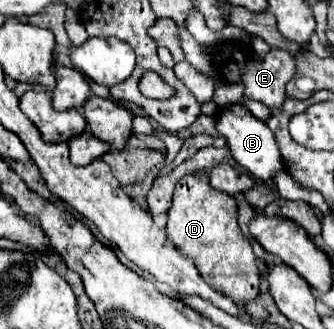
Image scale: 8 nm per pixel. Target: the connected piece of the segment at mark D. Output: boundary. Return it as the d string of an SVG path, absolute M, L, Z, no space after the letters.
M204 171L184 175L176 183L174 201L168 211L166 231L170 241L188 257L196 261L200 275L224 295L232 297L238 305L256 299L260 269L250 241L240 233L236 221L236 199L210 187L208 175Z

